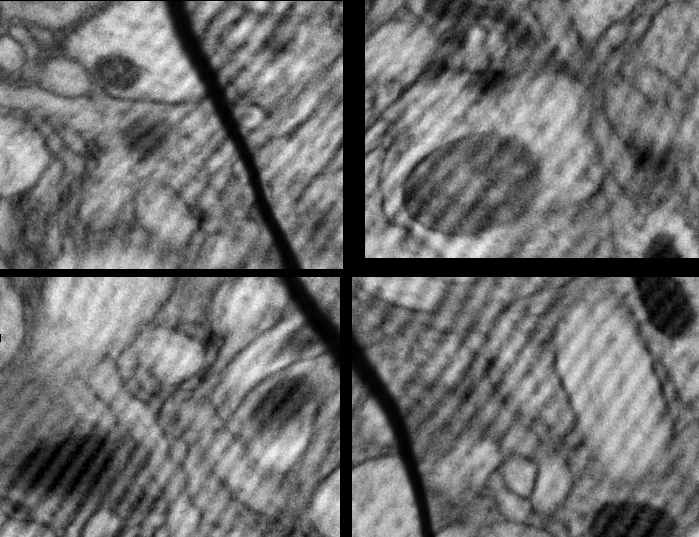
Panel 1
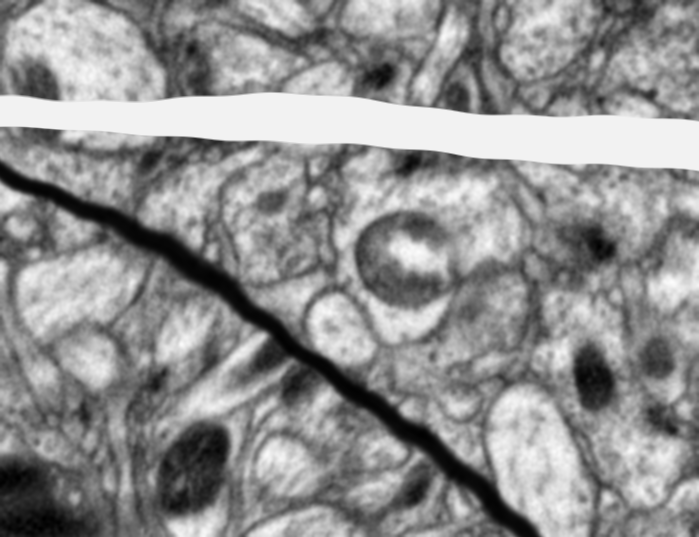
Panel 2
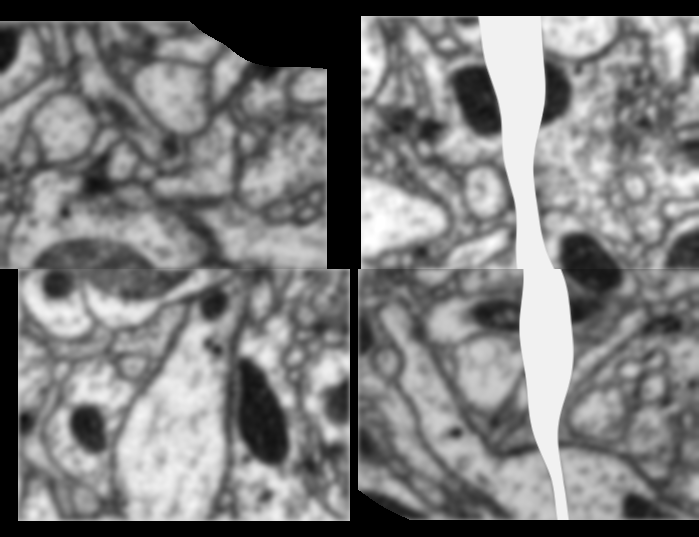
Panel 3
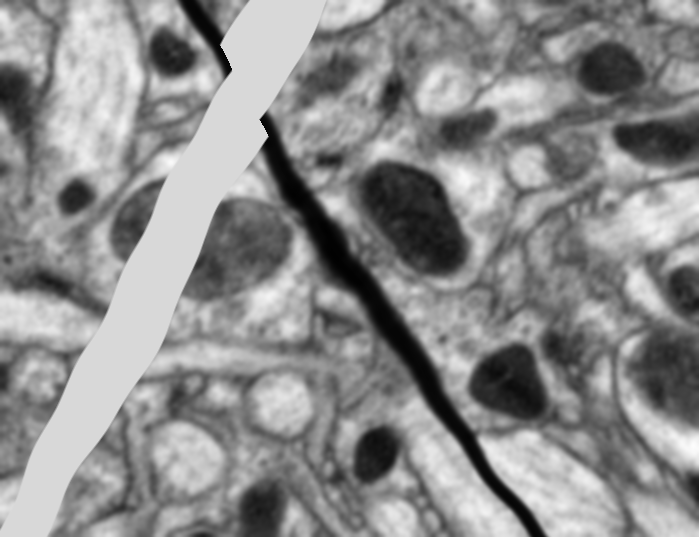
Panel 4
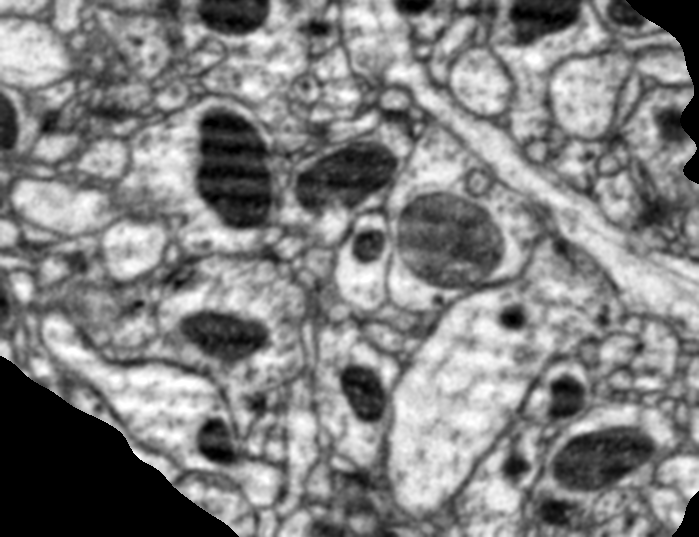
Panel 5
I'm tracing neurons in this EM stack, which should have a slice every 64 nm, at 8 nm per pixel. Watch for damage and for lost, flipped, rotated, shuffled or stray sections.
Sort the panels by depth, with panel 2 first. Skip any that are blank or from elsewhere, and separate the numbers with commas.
2, 1, 3, 4, 5

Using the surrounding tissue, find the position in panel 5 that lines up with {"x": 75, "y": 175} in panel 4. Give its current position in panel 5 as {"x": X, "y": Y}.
{"x": 499, "y": 339}

